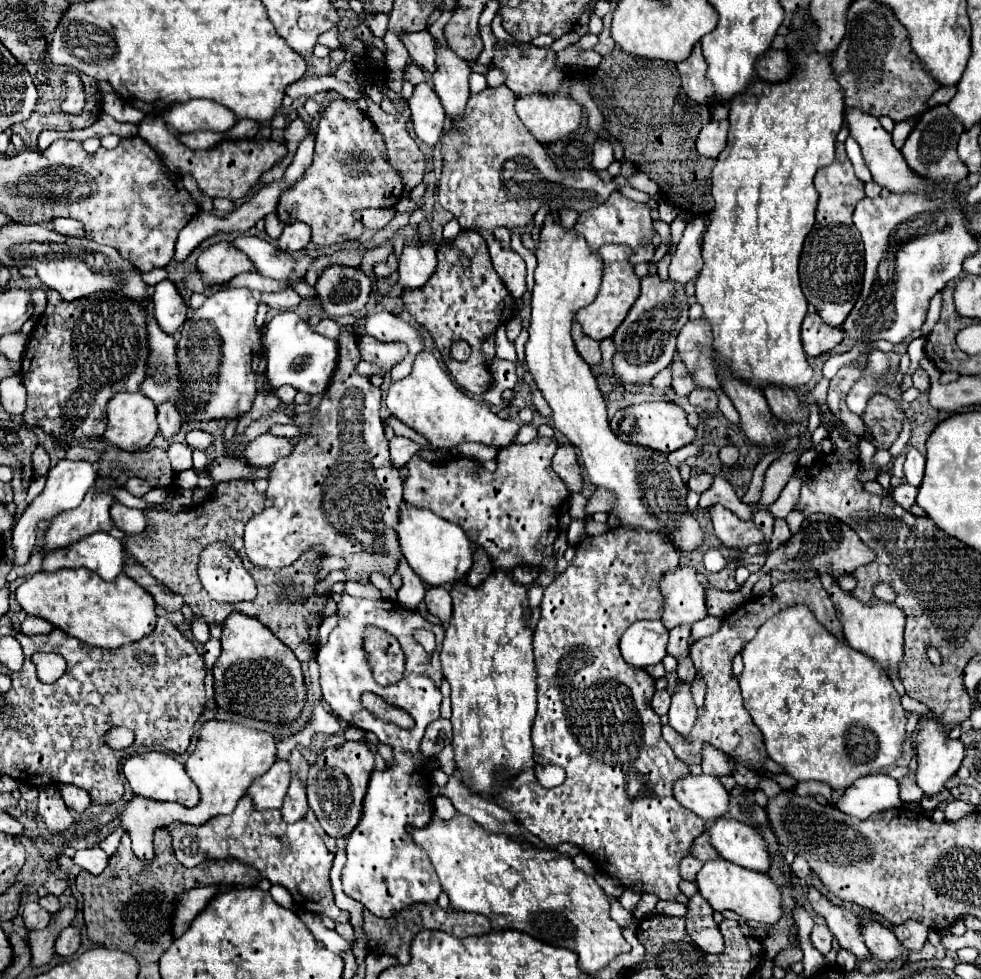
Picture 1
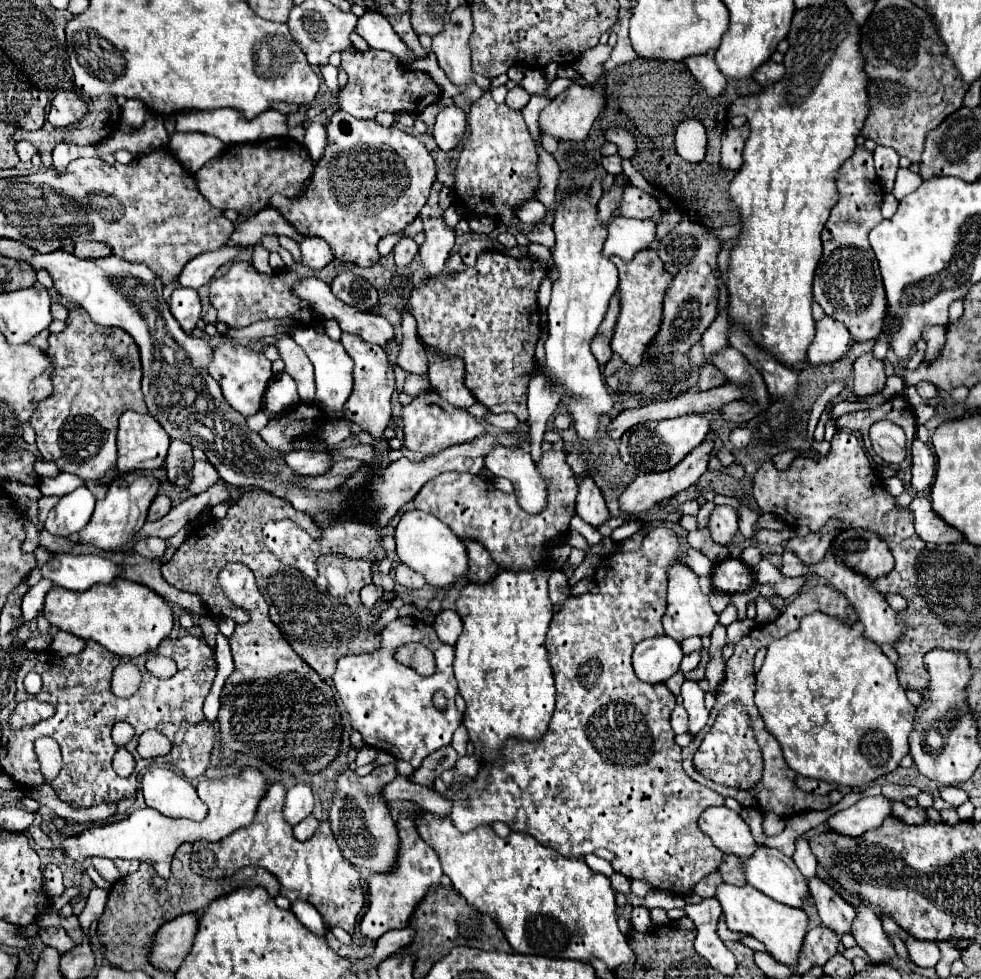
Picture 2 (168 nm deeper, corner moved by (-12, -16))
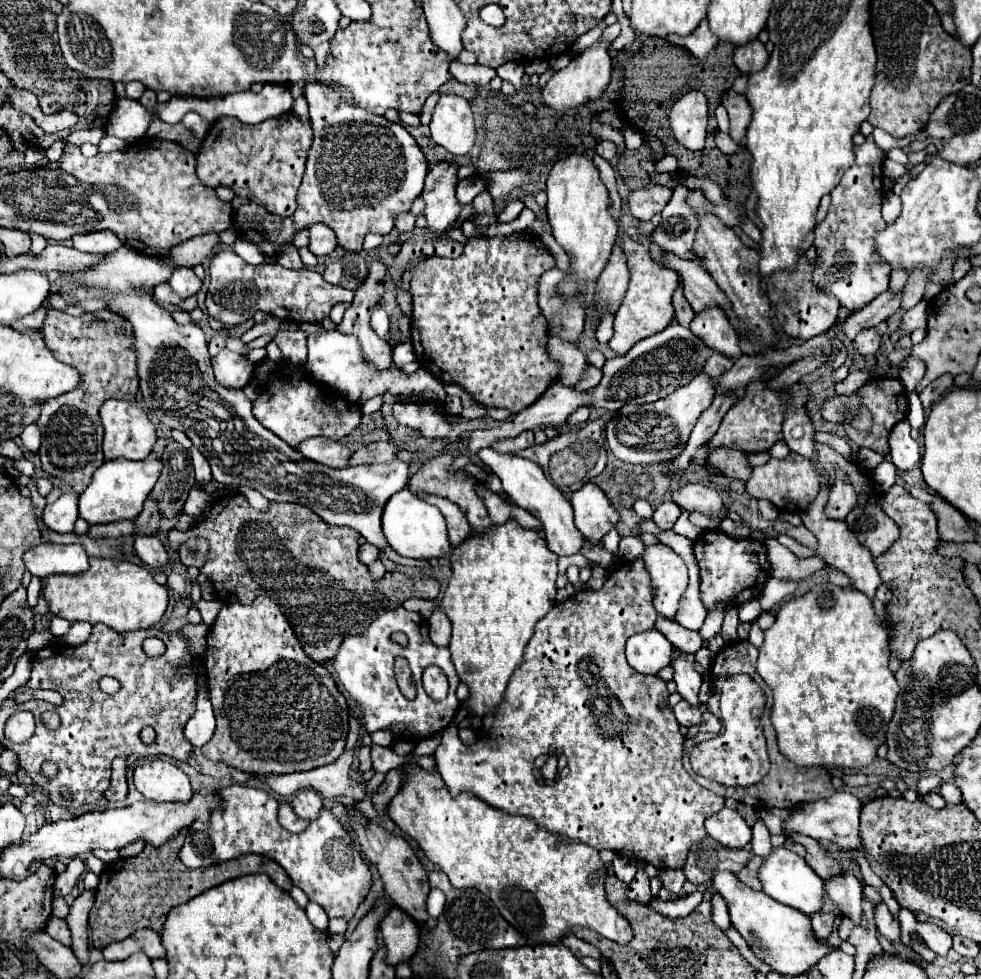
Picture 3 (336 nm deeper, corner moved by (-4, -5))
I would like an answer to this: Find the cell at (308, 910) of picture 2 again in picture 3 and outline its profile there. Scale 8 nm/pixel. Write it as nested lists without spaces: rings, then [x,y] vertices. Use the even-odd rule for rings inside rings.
[[[308,901],[308,905],[306,905],[306,915],[308,915],[310,923],[312,923],[316,929],[324,931],[324,929],[328,927],[328,915],[324,913],[324,909],[322,909],[320,905]]]

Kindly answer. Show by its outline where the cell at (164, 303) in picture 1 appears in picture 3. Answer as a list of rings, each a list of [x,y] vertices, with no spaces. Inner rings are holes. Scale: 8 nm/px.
[[[176,267],[170,281],[172,289],[180,295],[180,297],[190,297],[190,295],[196,295],[202,287],[202,281],[196,277],[196,273],[188,267]]]

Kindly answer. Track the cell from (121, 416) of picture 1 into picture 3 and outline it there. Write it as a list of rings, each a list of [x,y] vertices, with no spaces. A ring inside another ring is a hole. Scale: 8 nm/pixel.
[[[110,399],[104,407],[100,407],[100,417],[104,425],[104,457],[106,459],[130,459],[130,461],[142,461],[150,455],[154,443],[156,443],[156,427],[148,419],[146,411],[132,401],[122,399]]]

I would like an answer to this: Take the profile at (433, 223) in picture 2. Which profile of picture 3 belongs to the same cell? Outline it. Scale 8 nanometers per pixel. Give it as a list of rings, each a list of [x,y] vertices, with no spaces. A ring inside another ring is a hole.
[[[438,161],[426,175],[422,199],[426,201],[426,221],[434,235],[442,235],[460,215],[462,205],[456,199],[456,171],[458,167]]]

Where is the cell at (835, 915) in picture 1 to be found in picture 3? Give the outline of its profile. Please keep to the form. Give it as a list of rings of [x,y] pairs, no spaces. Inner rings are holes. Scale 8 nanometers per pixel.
[[[796,835],[794,841],[802,843],[802,845],[806,847],[806,857],[804,857],[804,859],[806,859],[806,863],[816,871],[816,875],[820,875],[822,879],[828,879],[830,875],[842,871],[838,859],[830,857],[828,851],[826,851],[816,839],[808,839],[808,837],[804,837],[804,835]]]

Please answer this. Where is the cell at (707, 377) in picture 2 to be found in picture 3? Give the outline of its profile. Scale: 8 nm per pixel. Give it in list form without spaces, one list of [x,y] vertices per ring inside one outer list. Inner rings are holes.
[[[714,351],[714,353],[710,355],[710,359],[706,361],[706,365],[704,365],[704,373],[710,375],[712,379],[718,379],[718,377],[720,377],[722,373],[726,373],[732,365],[734,365],[734,359],[732,359],[732,357],[726,357],[726,355]]]

